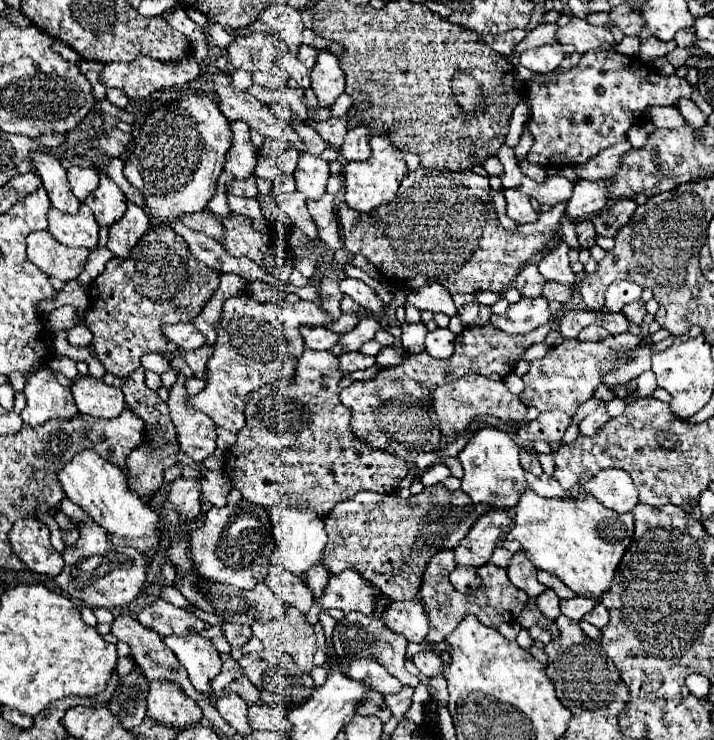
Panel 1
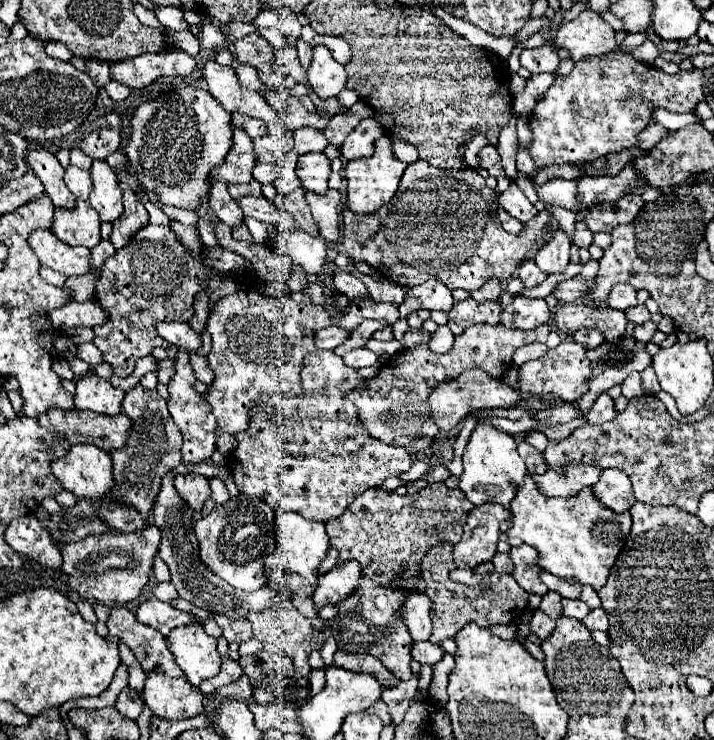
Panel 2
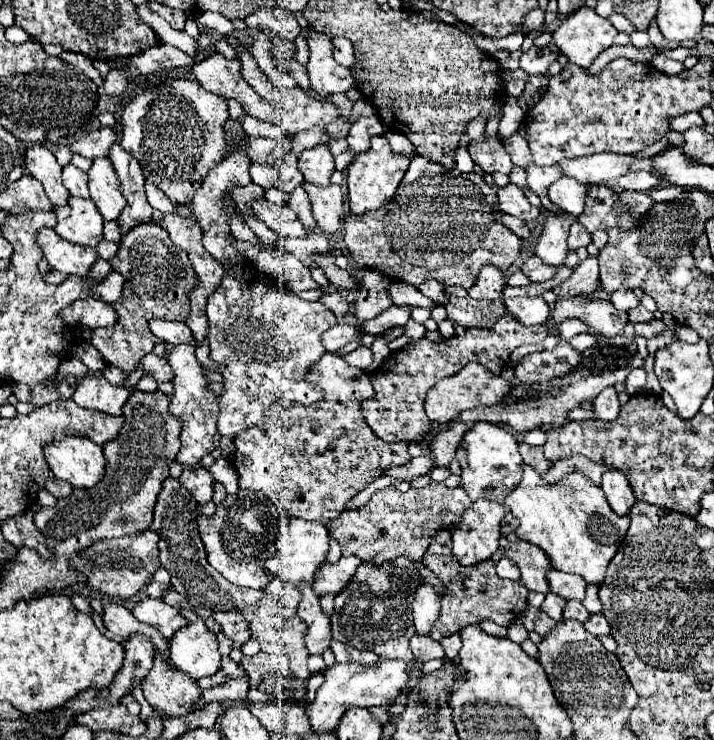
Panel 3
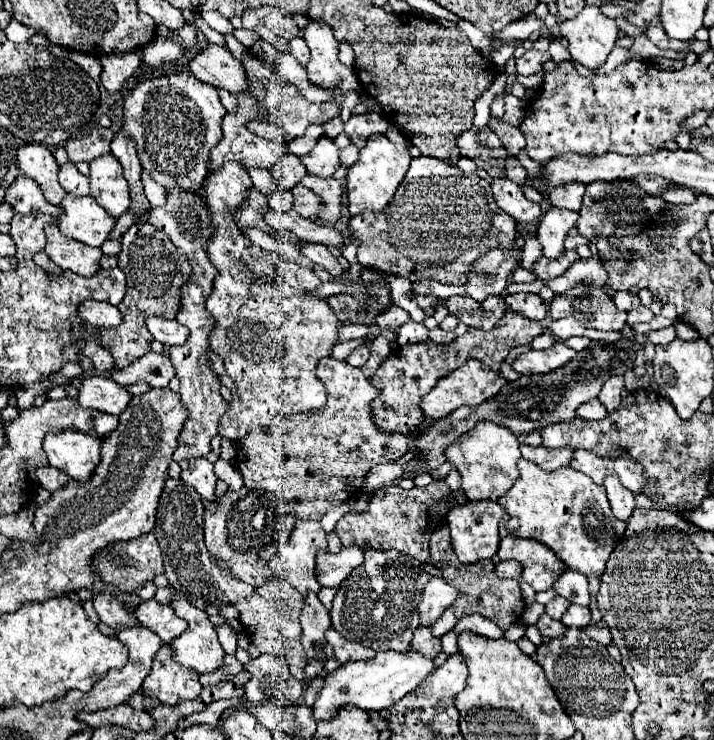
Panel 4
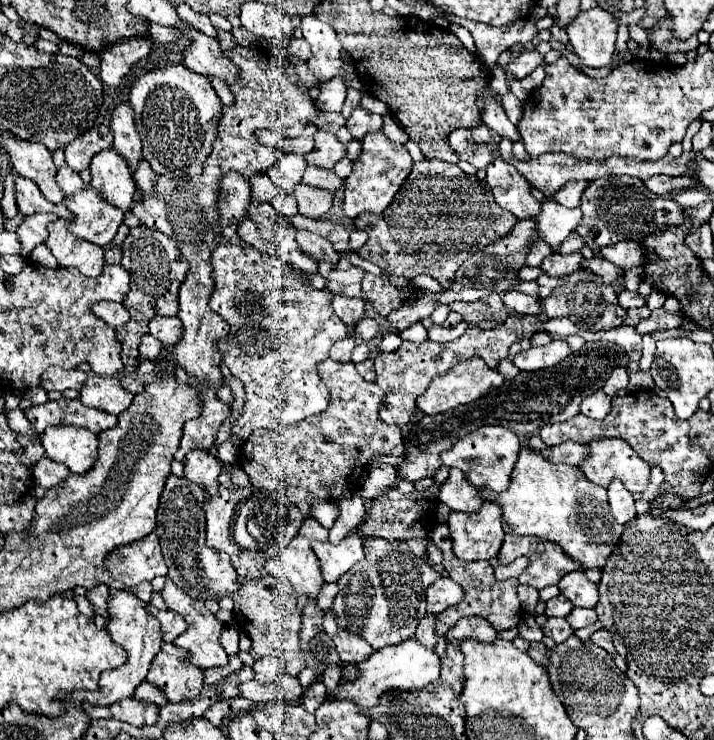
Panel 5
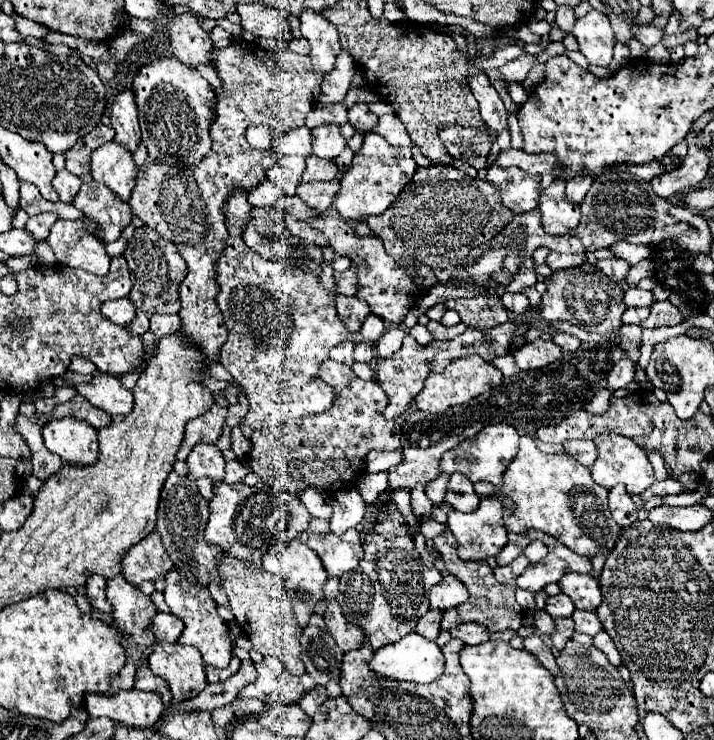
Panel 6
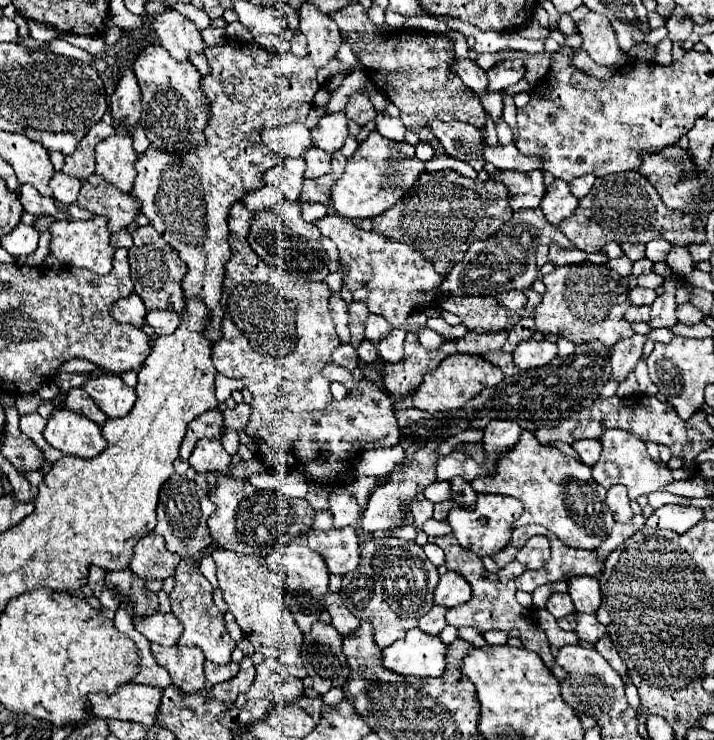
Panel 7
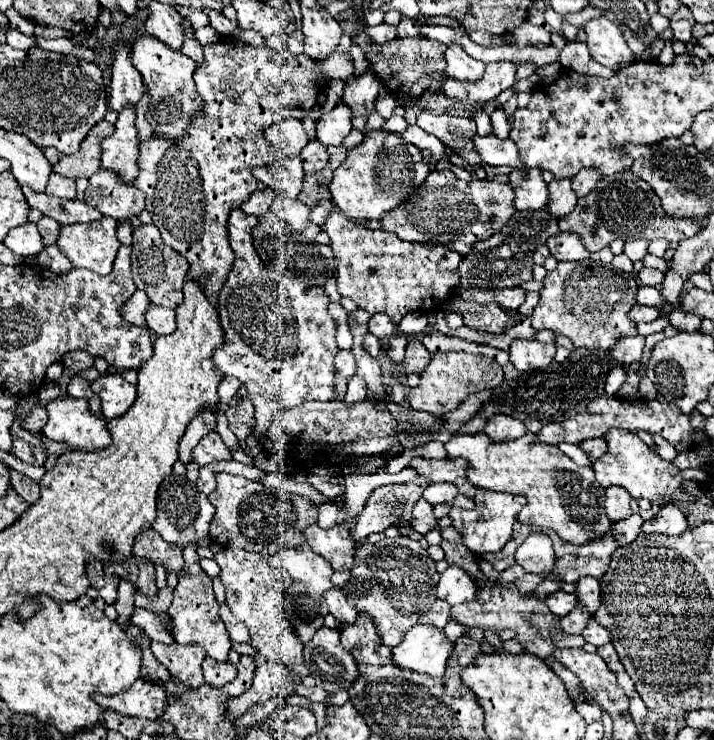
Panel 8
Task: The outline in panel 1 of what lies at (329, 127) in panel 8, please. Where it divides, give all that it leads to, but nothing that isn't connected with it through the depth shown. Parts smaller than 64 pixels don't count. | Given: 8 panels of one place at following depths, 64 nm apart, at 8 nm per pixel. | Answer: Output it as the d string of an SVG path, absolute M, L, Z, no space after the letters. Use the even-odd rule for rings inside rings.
M300 154L294 178L296 178L296 188L308 200L322 198L322 194L326 192L328 176L330 176L330 166L326 160L312 154Z

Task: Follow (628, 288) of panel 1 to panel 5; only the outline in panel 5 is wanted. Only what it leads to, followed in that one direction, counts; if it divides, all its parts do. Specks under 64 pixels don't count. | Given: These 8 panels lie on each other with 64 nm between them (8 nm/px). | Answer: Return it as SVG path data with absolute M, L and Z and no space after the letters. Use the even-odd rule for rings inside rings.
M622 290L622 292L618 294L618 304L620 304L622 308L640 308L640 306L646 304L646 298L644 298L642 294L638 294L638 292Z

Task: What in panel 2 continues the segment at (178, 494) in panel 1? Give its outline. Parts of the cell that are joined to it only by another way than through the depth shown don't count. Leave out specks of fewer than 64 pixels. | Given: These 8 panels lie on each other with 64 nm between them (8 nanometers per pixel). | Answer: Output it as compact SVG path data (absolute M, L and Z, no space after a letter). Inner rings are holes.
M188 472L188 474L178 474L174 478L174 486L180 492L180 496L190 504L192 510L202 510L204 502L210 498L210 482L208 478Z

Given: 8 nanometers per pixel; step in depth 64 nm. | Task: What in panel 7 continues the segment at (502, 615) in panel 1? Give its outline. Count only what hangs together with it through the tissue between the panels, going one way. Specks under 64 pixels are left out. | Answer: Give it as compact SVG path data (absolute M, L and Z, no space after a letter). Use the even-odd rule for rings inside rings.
M440 536L440 538L436 538L436 544L446 554L446 568L462 574L468 580L468 584L472 586L472 592L474 592L474 596L472 596L472 600L468 604L460 604L460 606L448 608L446 622L452 624L452 626L456 626L456 628L458 626L472 626L472 628L478 628L480 632L518 628L520 630L520 640L522 640L524 648L536 652L558 680L568 680L570 678L568 672L556 664L556 658L550 652L548 638L546 638L546 632L538 624L536 610L534 608L524 608L524 606L518 604L515 583L509 581L504 584L500 580L496 580L496 576L492 576L490 572L486 572L486 568L482 566L482 560L476 554L472 554L468 548L462 548L454 536Z

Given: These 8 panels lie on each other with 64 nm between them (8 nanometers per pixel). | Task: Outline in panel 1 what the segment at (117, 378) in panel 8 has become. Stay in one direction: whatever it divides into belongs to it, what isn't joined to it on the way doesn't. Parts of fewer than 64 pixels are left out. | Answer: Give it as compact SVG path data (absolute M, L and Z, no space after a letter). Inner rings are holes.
M78 376L72 382L70 390L80 414L116 418L124 410L122 390L104 384L104 380L92 376Z

